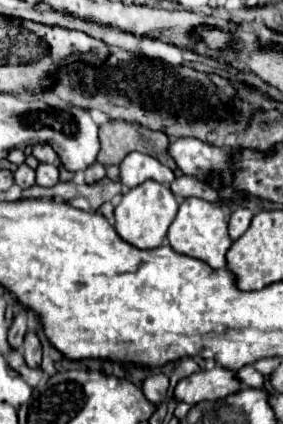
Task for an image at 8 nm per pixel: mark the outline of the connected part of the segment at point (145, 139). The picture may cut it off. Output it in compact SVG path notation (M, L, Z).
M112 121L100 125L100 145L102 149L98 153L98 161L104 167L120 165L130 151L140 151L160 159L162 165L176 171L176 163L168 155L168 145L170 145L168 135L162 131L152 131L140 125Z

